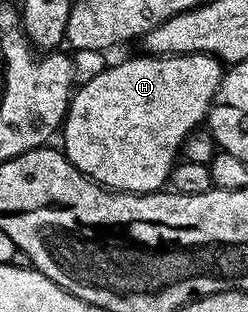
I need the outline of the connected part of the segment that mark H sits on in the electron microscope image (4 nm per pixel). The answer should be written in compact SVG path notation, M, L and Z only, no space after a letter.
M191 52L185 56L139 55L113 68L112 65L105 67L102 74L83 81L75 89L62 125L62 151L70 163L81 174L113 192L158 192L169 183L184 139L207 121L222 79L221 61L204 52Z

